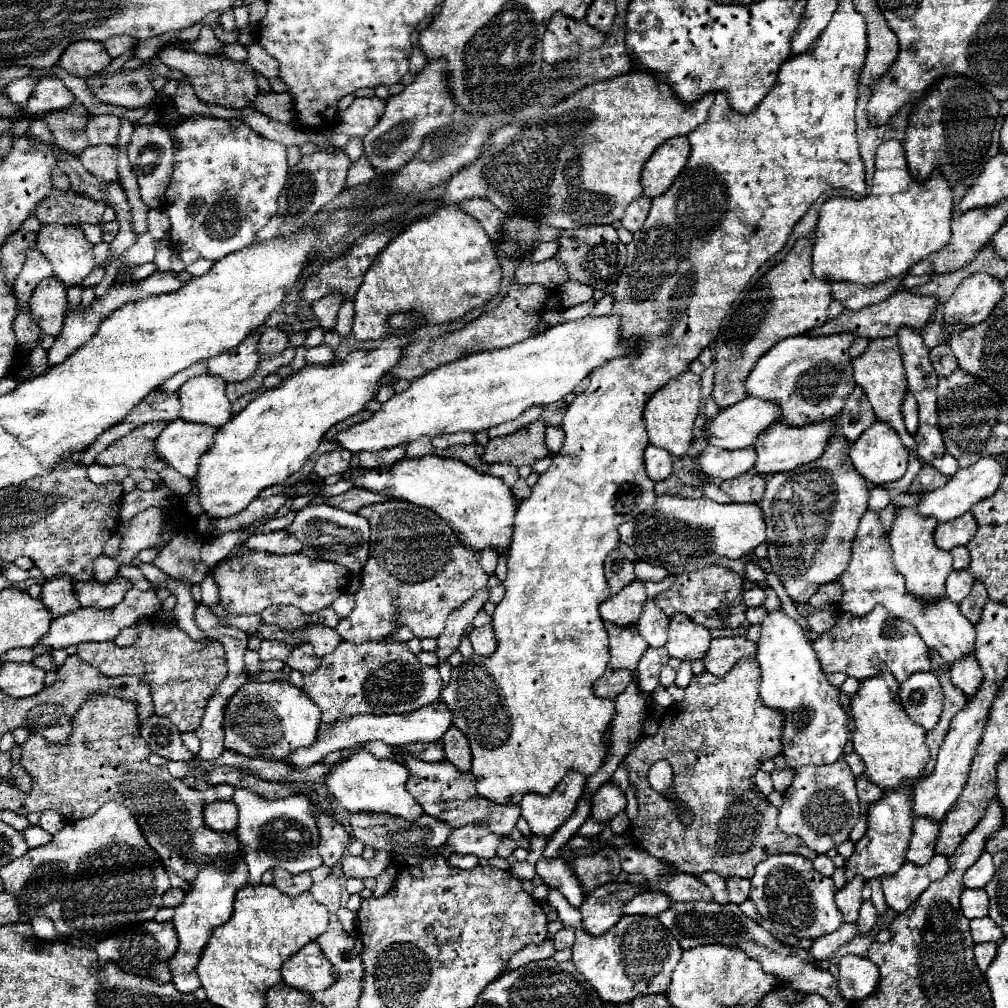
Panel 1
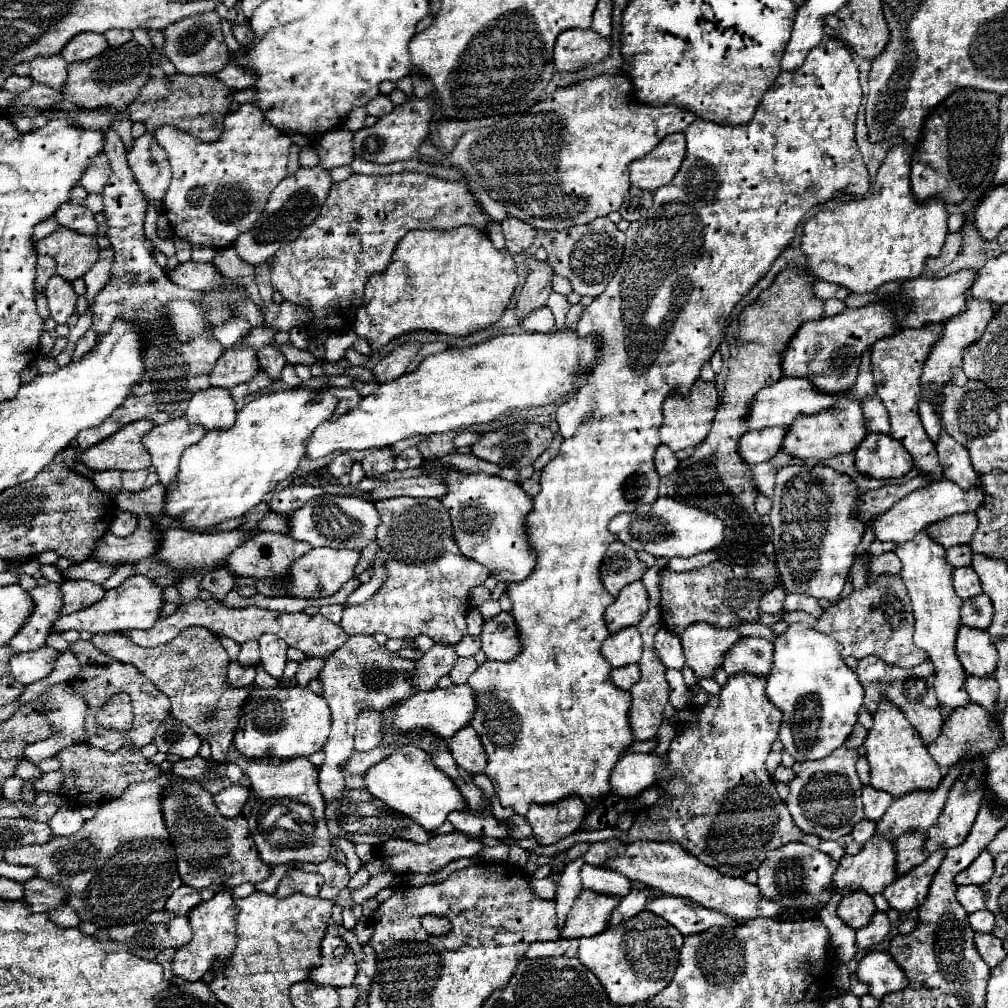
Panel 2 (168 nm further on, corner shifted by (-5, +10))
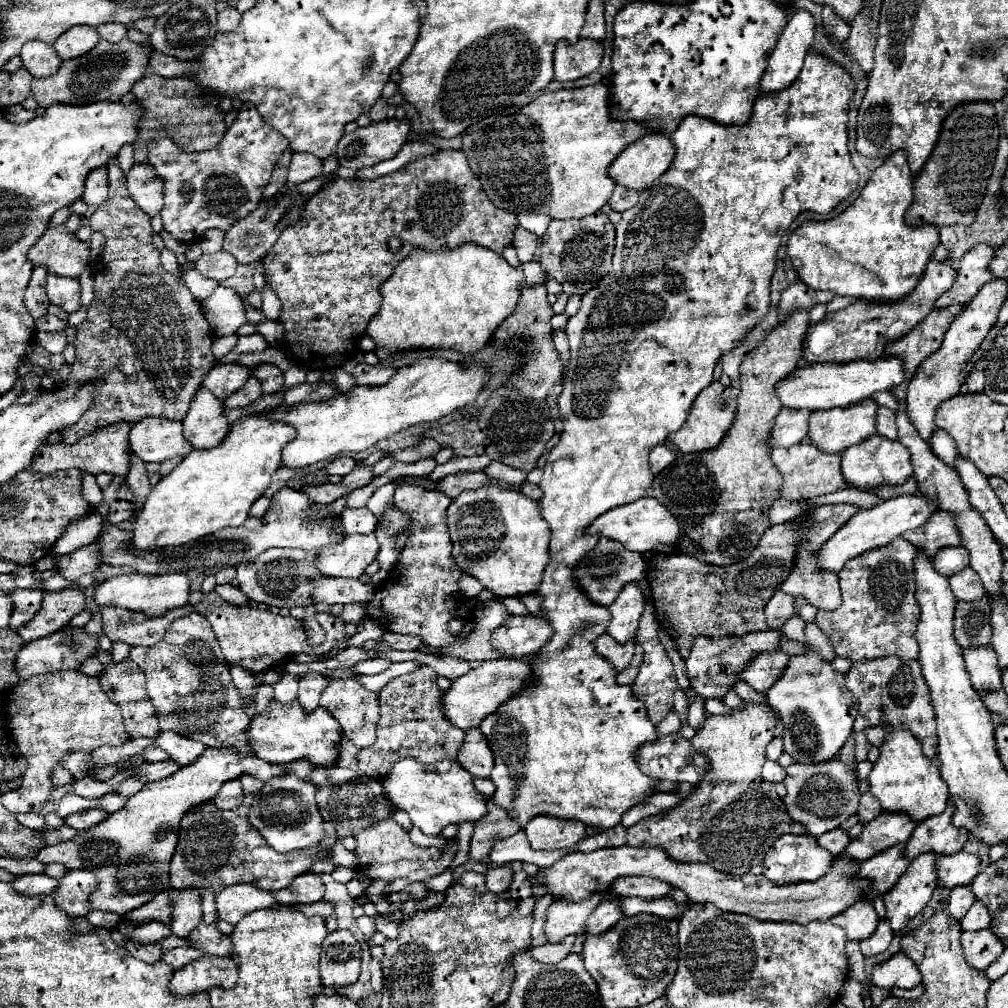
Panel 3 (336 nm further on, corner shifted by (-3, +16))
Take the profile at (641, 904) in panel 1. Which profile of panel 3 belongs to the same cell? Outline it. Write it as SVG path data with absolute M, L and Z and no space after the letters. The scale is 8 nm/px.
M617 898L603 900L603 902L599 904L599 908L589 916L585 934L601 934L601 932L609 930L613 924L617 924L619 918L623 918L621 902L619 902Z

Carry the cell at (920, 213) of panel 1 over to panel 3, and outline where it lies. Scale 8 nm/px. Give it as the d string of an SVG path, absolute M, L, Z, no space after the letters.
M903 150L893 152L873 172L867 184L871 184L871 200L859 196L845 212L831 220L801 222L801 226L789 236L787 254L793 260L799 278L815 290L831 290L839 296L857 296L867 300L891 302L899 300L901 296L907 296L917 286L921 272L929 262L929 252L933 252L933 248L939 244L939 228L935 228L935 224L911 228L905 223L903 214L913 200L913 177L907 164L907 154Z

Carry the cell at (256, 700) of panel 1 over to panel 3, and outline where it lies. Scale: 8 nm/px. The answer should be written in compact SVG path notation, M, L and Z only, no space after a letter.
M271 700L265 711L251 721L247 738L249 738L249 746L253 754L269 764L289 764L299 758L307 758L315 766L331 766L339 758L341 726L321 706L315 708L315 712L307 714L297 700L289 704Z

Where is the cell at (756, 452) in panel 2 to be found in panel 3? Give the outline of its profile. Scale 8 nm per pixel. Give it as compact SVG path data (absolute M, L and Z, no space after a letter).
M783 408L773 420L767 446L789 448L801 442L807 436L807 422L809 422L809 412L789 412L789 408Z

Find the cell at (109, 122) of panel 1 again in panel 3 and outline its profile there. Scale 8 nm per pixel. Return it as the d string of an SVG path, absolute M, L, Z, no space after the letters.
M117 158L107 162L107 170L109 196L89 218L89 226L93 226L95 232L103 232L107 240L101 256L101 270L95 276L95 298L89 306L85 322L77 328L77 358L71 366L71 374L67 382L59 384L61 392L69 396L69 392L77 392L81 384L93 380L93 384L97 384L97 392L93 396L93 408L89 408L89 412L85 412L85 416L81 416L77 424L61 432L67 444L75 444L79 438L115 422L139 422L149 416L183 420L193 394L197 392L197 388L201 388L209 368L213 368L215 364L215 356L211 352L213 334L201 312L201 304L193 298L193 294L177 274L163 270L159 262L159 250L151 244L151 216L137 208L135 200L129 196L125 174Z

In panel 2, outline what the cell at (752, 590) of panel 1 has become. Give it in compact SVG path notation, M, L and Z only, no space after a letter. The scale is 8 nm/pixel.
M775 588L771 592L767 592L761 598L761 612L767 614L777 614L783 610L783 600L785 600L785 590L783 588Z

